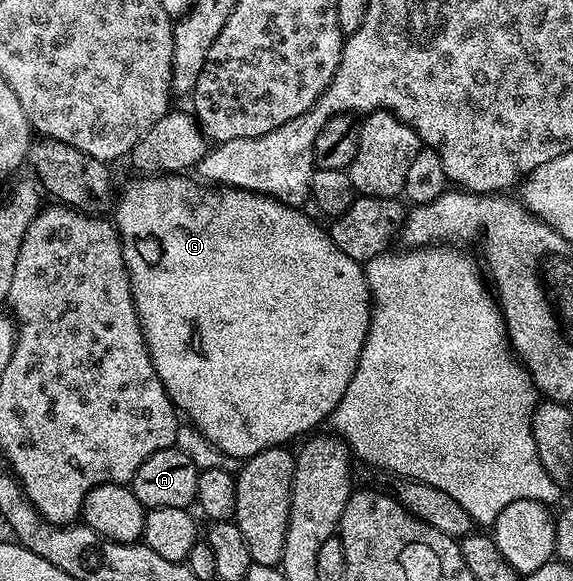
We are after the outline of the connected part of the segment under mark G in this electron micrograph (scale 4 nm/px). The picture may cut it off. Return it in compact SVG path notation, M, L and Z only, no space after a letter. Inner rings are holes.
M184 174L141 175L136 178L140 180L130 181L121 192L119 189L114 204L114 227L124 251L144 341L148 344L148 353L168 396L183 415L185 412L189 416L185 417L192 427L197 428L219 452L243 462L267 448L287 445L287 440L295 436L307 437L316 430L311 428L318 427L323 420L325 423L331 417L350 386L358 358L362 354L372 317L372 291L368 288L368 276L362 265L354 258L346 258L346 254L334 246L331 235L325 229L323 232L318 226L320 224L299 207L283 204L257 192L209 186L188 178Z

